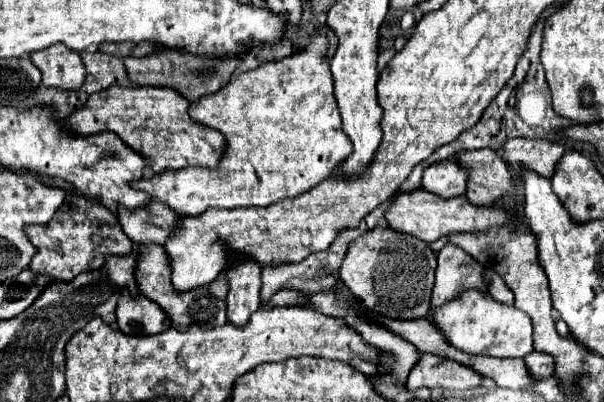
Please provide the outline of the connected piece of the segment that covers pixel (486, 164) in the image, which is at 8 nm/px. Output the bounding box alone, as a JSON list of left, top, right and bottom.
[456,148,514,206]

